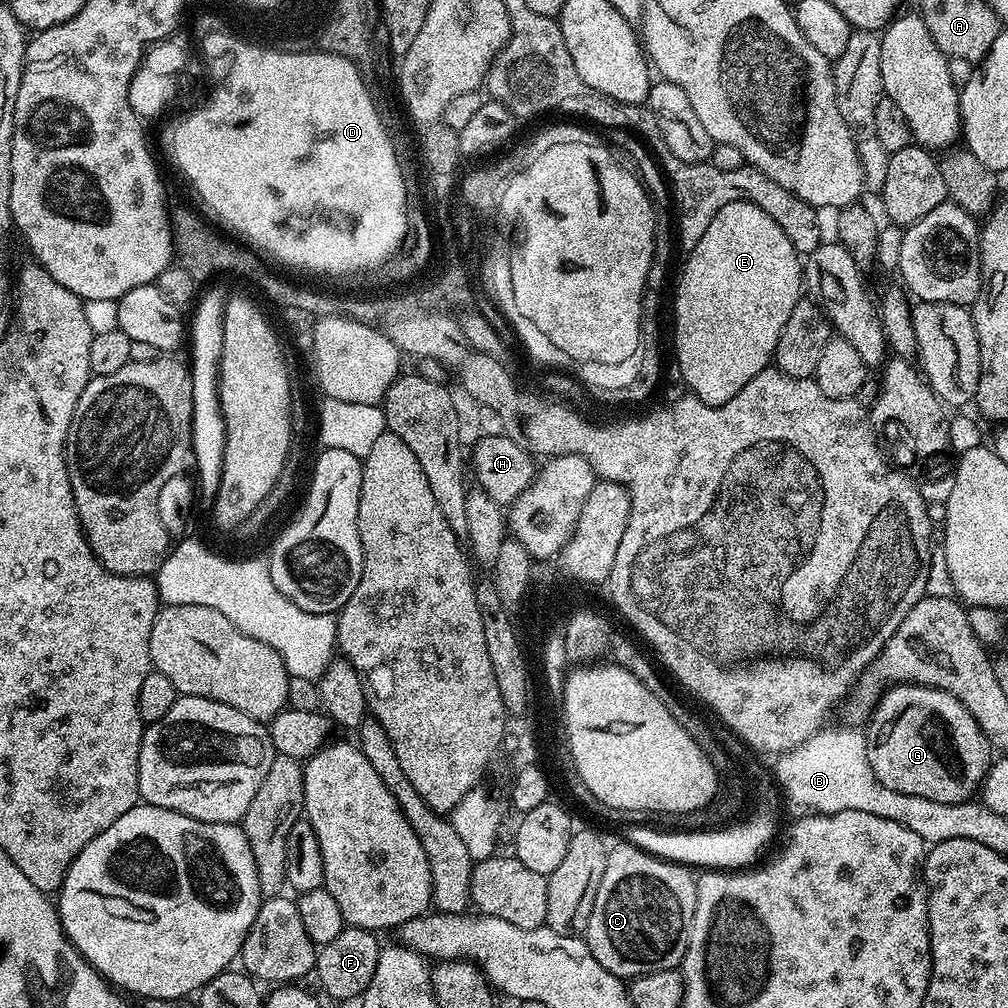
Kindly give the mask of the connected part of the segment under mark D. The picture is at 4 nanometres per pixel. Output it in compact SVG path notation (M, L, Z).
M243 42L240 46L234 46L227 49L226 56L229 56L232 61L227 61L226 71L223 73L222 79L217 84L216 100L210 102L205 99L201 108L193 107L185 120L180 120L176 124L176 129L172 132L172 156L176 159L178 167L184 171L184 176L190 183L196 187L196 192L237 232L240 236L245 236L252 244L257 244L260 248L265 248L268 252L273 252L278 259L284 264L289 264L292 268L305 268L308 272L325 272L328 276L336 276L339 272L356 272L359 268L371 268L376 270L380 264L386 262L392 256L397 255L401 251L404 237L408 234L408 223L406 222L406 193L402 180L402 171L399 169L398 161L395 157L395 149L392 147L390 138L387 136L387 131L383 128L382 120L379 118L378 110L375 108L374 102L367 93L367 88L364 85L364 79L360 77L359 70L352 65L346 58L336 56L332 52L323 50L315 50L316 52L302 52L303 50L281 50L276 46L265 46L253 42Z

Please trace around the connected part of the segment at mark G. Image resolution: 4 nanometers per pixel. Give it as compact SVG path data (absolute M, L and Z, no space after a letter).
M893 684L871 709L872 721L866 727L868 757L874 770L874 778L898 794L914 794L918 798L930 798L930 802L963 804L981 791L989 768L994 763L994 749L986 734L974 722L970 710L958 702L956 696L922 684Z

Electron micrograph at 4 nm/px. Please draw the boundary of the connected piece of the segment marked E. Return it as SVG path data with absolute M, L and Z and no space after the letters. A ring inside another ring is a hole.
M739 200L722 206L722 210L718 210L718 214L714 214L714 218L710 218L710 226L706 226L706 230L702 230L702 238L698 238L698 246L694 246L694 250L687 253L686 259L688 261L684 264L684 273L681 274L680 281L676 284L676 356L674 356L674 363L682 368L682 374L679 379L688 387L685 389L691 395L696 396L710 406L722 406L726 402L730 402L730 398L734 398L734 394L738 394L738 390L742 390L742 386L746 386L746 382L750 382L750 378L754 378L754 374L758 374L763 368L767 368L773 363L776 347L778 346L778 338L782 334L782 326L786 326L786 321L790 319L790 314L794 314L794 306L802 298L802 292L800 292L800 284L802 288L802 256L801 253L794 250L790 238L786 238L786 230L782 230L782 226L778 226L778 222L774 222L774 218L770 218L770 214L766 214L766 210L762 210L762 206L754 206L754 202Z

